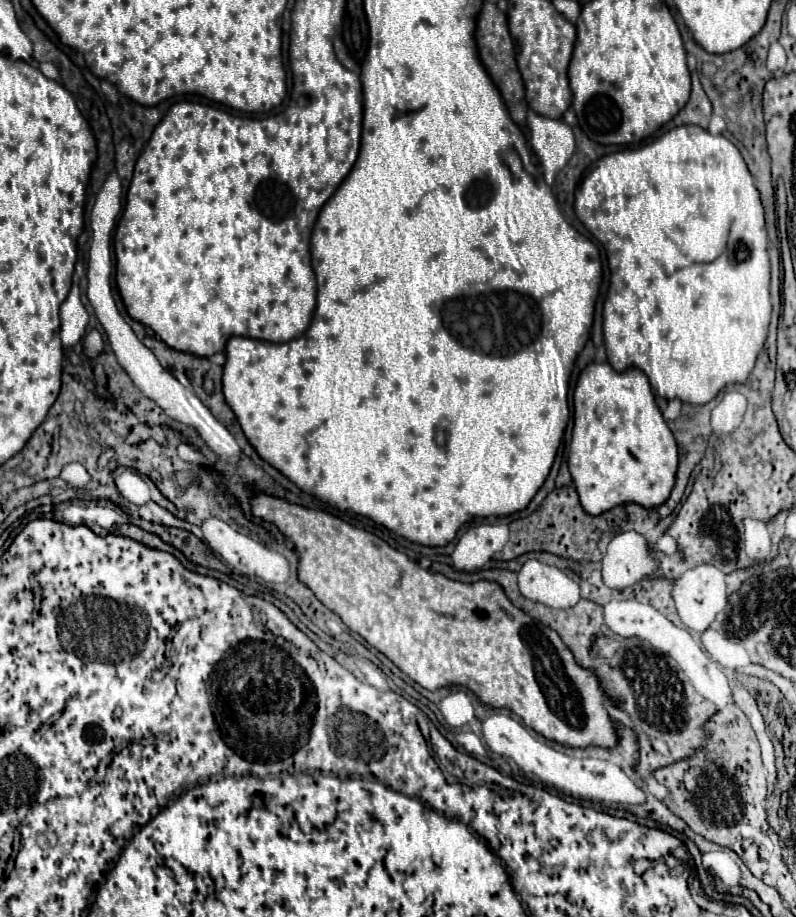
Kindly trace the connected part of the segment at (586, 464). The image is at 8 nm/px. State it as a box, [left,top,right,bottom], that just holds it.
[568,362,678,516]

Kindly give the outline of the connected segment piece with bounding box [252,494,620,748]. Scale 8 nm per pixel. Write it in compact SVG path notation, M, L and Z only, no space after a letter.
M256 494L252 498L252 512L258 518L274 522L280 532L294 542L300 554L298 578L316 598L426 690L466 686L486 708L508 708L518 714L528 728L562 746L612 748L618 744L616 720L608 714L608 704L620 706L620 702L604 692L592 668L582 668L574 660L570 648L552 628L516 608L500 584L488 580L464 584L444 574L424 570L366 530L354 528L328 512L288 504L274 496Z

